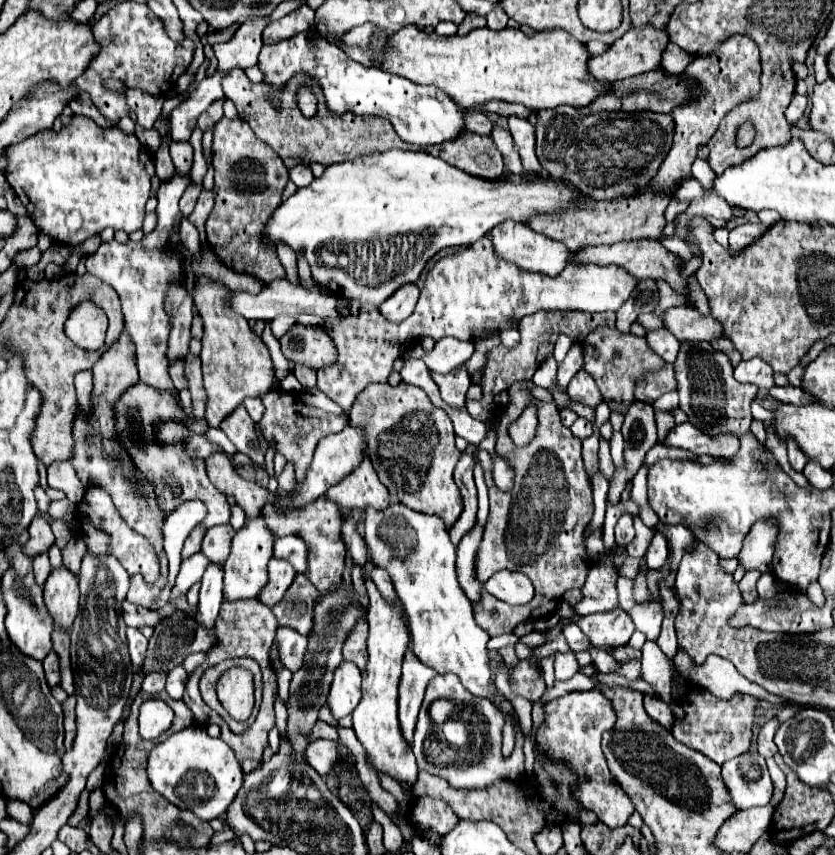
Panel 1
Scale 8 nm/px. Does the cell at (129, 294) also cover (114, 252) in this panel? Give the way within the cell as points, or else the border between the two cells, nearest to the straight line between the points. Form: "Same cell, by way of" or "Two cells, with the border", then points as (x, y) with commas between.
Same cell, by way of (127, 271)

